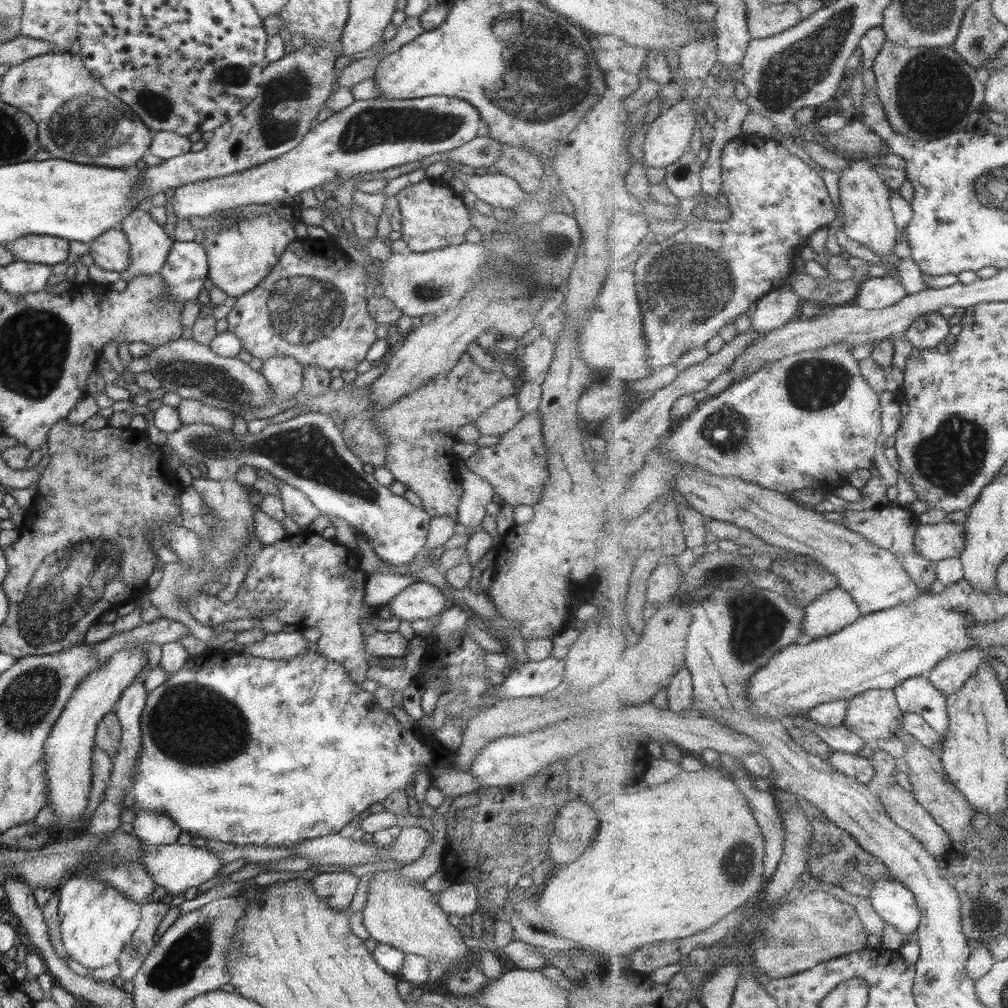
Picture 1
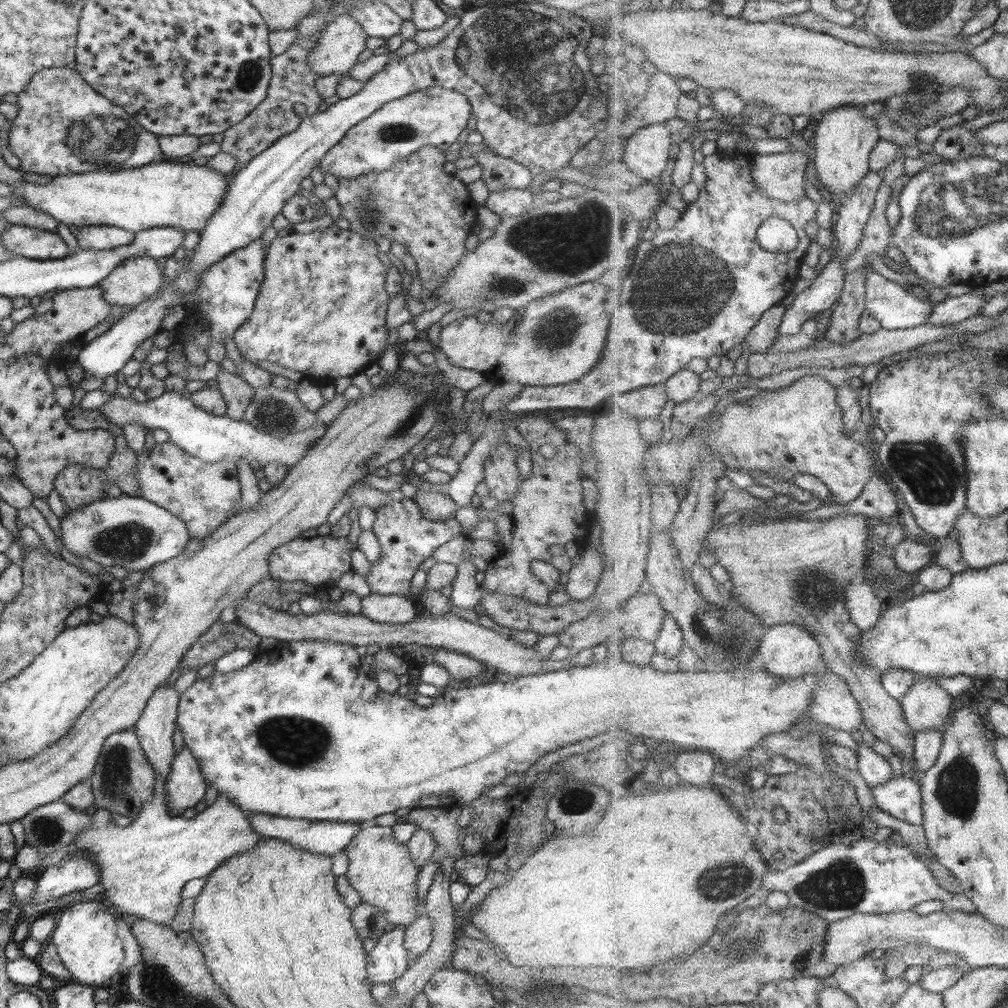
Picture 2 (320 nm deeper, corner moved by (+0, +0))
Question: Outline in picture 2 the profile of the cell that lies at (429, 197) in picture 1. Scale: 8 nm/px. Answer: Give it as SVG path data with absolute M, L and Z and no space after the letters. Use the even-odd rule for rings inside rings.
M433 146L419 148L383 172L369 172L351 178L338 178L334 196L341 210L341 217L349 223L350 232L375 244L380 238L385 238L390 243L396 242L405 248L416 264L424 296L433 296L431 290L445 280L446 276L457 266L466 252L467 235L472 233L477 224L477 204L469 198L466 184L443 172L443 153Z

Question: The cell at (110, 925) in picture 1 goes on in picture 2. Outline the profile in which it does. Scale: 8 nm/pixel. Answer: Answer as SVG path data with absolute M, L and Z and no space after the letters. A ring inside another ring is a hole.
M97 900L74 902L59 915L48 942L56 948L61 964L65 965L75 983L99 986L103 982L107 983L111 976L121 975L124 952L113 924L115 915L117 914L108 903Z

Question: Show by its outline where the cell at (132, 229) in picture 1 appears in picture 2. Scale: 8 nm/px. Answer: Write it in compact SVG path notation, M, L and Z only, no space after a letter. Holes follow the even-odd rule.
M130 256L97 284L101 289L101 298L114 309L120 306L135 307L153 298L162 288L161 271L156 260Z

